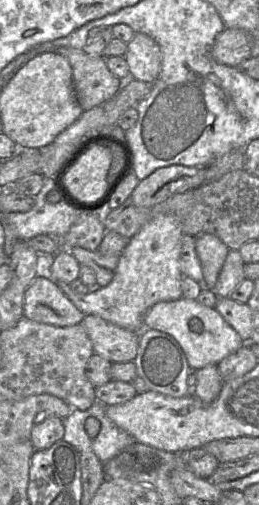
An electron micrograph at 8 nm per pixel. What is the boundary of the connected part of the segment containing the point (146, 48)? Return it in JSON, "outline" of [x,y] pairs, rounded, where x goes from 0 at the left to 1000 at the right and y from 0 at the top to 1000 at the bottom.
{"outline":[[[521,65],[490,85],[479,113],[494,127],[498,156],[598,162],[622,137],[625,103],[587,73]]]}

